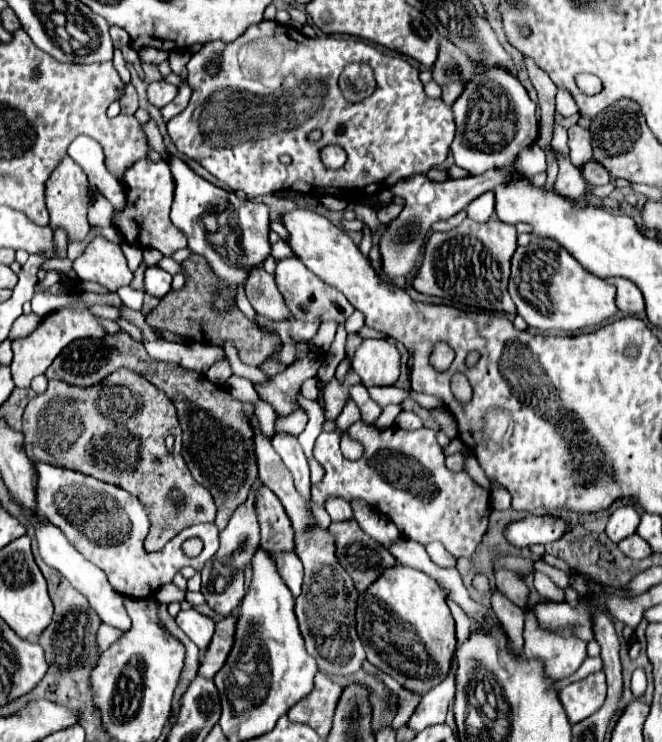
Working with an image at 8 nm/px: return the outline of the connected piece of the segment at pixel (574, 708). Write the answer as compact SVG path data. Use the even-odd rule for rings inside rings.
M594 672L578 682L564 686L558 694L560 704L566 710L570 724L576 724L590 714L594 714L606 698L606 680L604 672Z

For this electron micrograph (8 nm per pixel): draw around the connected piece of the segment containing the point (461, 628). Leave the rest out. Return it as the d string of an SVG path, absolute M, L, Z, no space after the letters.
M448 600L448 606L450 606L454 622L456 622L456 640L458 640L458 646L460 646L460 644L464 644L470 638L470 632L472 632L470 626L472 626L472 622L470 622L470 618L464 614L464 610L458 604L454 604L452 600Z

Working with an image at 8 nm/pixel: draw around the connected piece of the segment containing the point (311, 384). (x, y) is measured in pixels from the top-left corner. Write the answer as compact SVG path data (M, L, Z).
M309 378L303 383L301 392L305 398L318 401L318 388L314 378Z

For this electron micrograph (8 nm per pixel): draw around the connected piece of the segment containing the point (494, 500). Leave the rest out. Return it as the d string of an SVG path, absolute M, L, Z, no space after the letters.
M494 488L490 493L490 505L493 509L503 511L511 507L511 495L506 488Z

